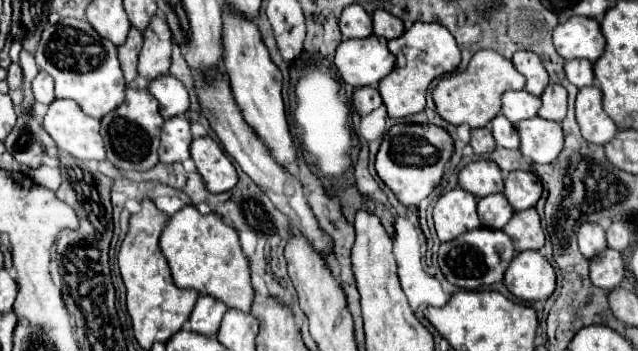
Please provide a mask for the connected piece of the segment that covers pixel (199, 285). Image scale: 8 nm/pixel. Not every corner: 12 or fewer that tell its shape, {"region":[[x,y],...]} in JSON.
{"region":[[191,204],[159,246],[175,286],[251,310],[237,232]]}

